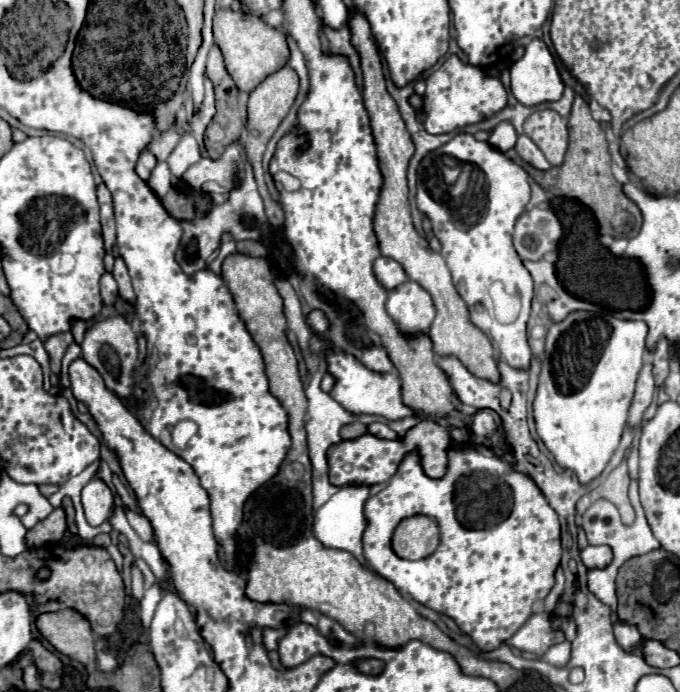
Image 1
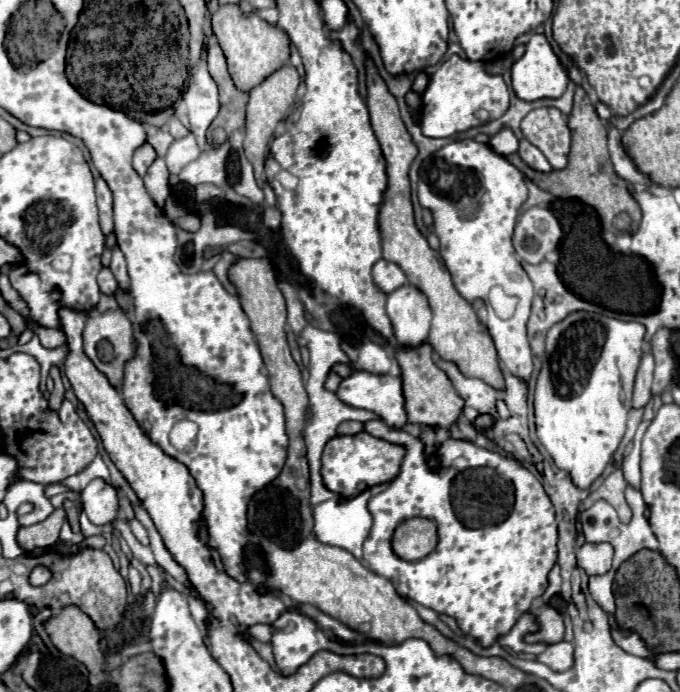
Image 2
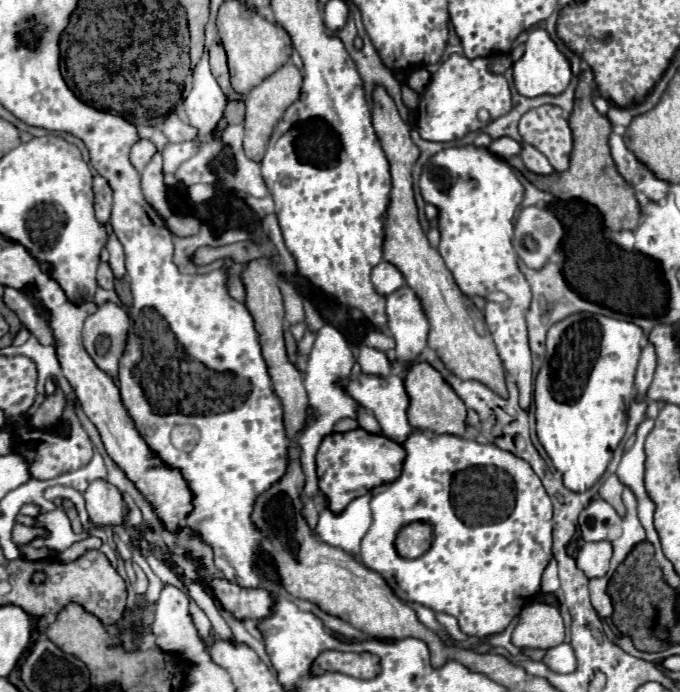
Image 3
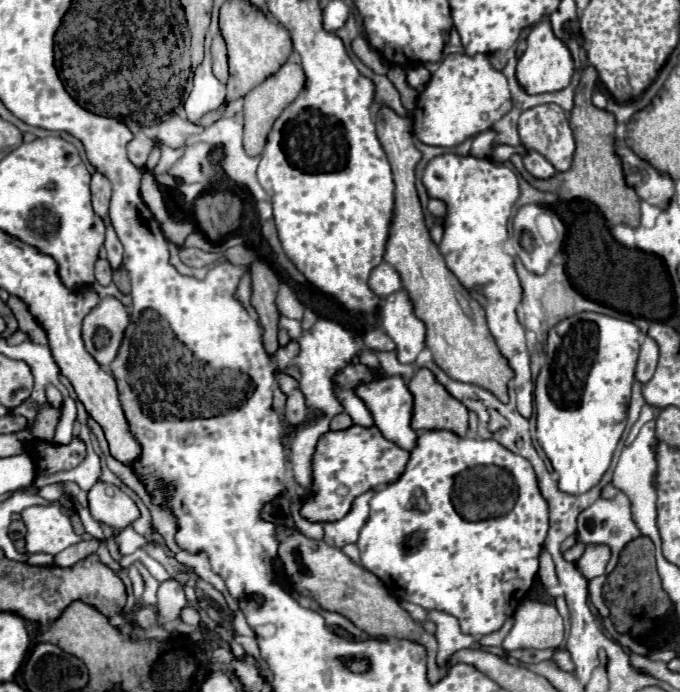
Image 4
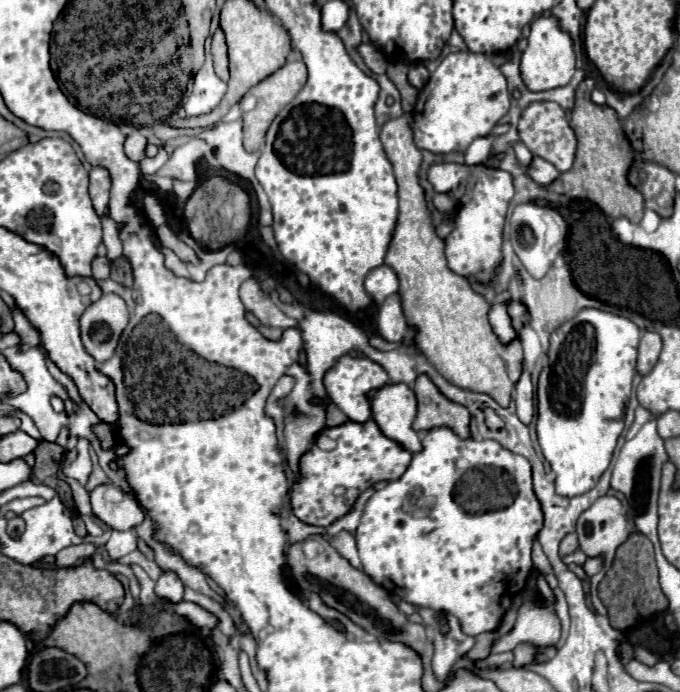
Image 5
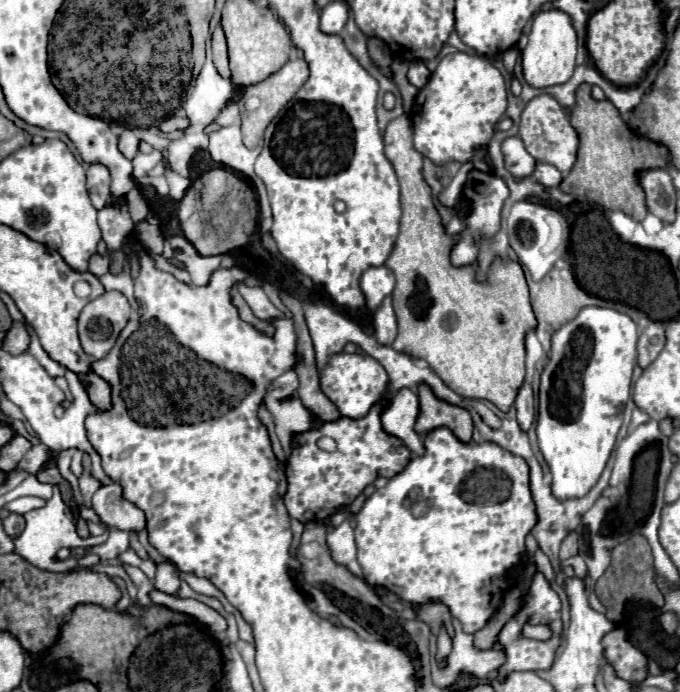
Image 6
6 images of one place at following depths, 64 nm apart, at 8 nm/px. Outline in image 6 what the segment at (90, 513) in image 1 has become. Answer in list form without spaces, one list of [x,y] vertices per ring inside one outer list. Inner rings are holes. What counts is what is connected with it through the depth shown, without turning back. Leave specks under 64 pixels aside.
[[[118,484],[100,486],[92,498],[92,508],[110,528],[126,532],[142,532],[146,528],[144,512],[122,498],[122,488]]]

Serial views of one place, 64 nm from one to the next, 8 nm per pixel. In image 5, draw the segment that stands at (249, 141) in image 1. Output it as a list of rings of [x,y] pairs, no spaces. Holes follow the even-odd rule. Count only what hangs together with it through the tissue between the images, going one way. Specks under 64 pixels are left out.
[[[288,62],[280,70],[276,70],[272,76],[268,76],[266,80],[262,80],[260,84],[256,84],[254,88],[248,90],[248,96],[256,98],[256,106],[242,114],[242,120],[244,120],[244,124],[242,124],[244,126],[244,148],[248,152],[256,152],[264,144],[264,132],[268,130],[268,124],[272,124],[276,114],[286,104],[290,104],[294,100],[296,92],[306,84],[306,78],[308,78],[308,72],[306,72],[304,62]]]

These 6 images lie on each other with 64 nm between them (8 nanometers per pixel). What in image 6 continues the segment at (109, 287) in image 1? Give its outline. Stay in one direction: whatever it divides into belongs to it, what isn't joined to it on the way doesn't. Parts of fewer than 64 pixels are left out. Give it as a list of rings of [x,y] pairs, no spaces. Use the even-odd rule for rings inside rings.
[[[94,254],[90,258],[90,266],[88,270],[94,274],[94,276],[102,276],[108,272],[108,264],[110,264],[110,258],[108,256],[102,256],[102,254]]]

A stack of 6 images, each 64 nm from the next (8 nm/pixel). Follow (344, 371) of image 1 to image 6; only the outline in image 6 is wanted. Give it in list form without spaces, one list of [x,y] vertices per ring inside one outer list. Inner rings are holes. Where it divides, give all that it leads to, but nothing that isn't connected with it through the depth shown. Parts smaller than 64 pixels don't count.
[[[404,388],[396,396],[388,400],[386,410],[382,412],[384,430],[396,438],[400,438],[410,452],[416,456],[424,454],[424,444],[420,436],[414,432],[414,422],[418,418],[418,394]]]

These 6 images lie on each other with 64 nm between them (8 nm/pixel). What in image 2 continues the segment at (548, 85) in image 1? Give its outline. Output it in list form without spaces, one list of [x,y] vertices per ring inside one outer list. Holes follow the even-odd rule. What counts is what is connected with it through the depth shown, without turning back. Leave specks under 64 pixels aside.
[[[532,34],[530,42],[526,44],[524,56],[520,60],[516,60],[512,66],[512,88],[514,88],[516,96],[520,96],[522,100],[560,98],[564,94],[568,82],[570,82],[568,72],[566,72],[564,64],[560,62],[560,58],[556,56],[556,52],[552,50],[546,36],[544,34]]]

